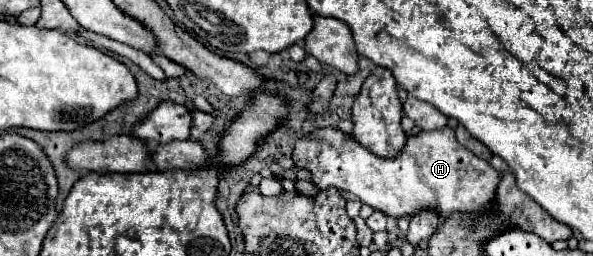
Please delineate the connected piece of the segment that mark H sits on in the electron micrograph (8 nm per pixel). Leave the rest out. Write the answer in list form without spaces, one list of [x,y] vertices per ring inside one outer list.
[[[326,127],[326,129],[312,131],[308,137],[298,139],[294,145],[292,159],[298,167],[306,167],[312,173],[312,181],[316,183],[318,189],[336,187],[340,191],[348,191],[348,193],[356,195],[362,203],[366,203],[378,211],[384,211],[392,219],[400,219],[400,217],[412,219],[420,211],[434,211],[442,217],[448,217],[454,213],[486,215],[494,209],[496,189],[502,179],[502,173],[496,171],[488,161],[476,157],[472,151],[462,147],[456,141],[456,135],[450,127],[410,135],[404,149],[396,157],[378,157],[364,145],[356,143],[356,139],[342,133],[340,129]]]

